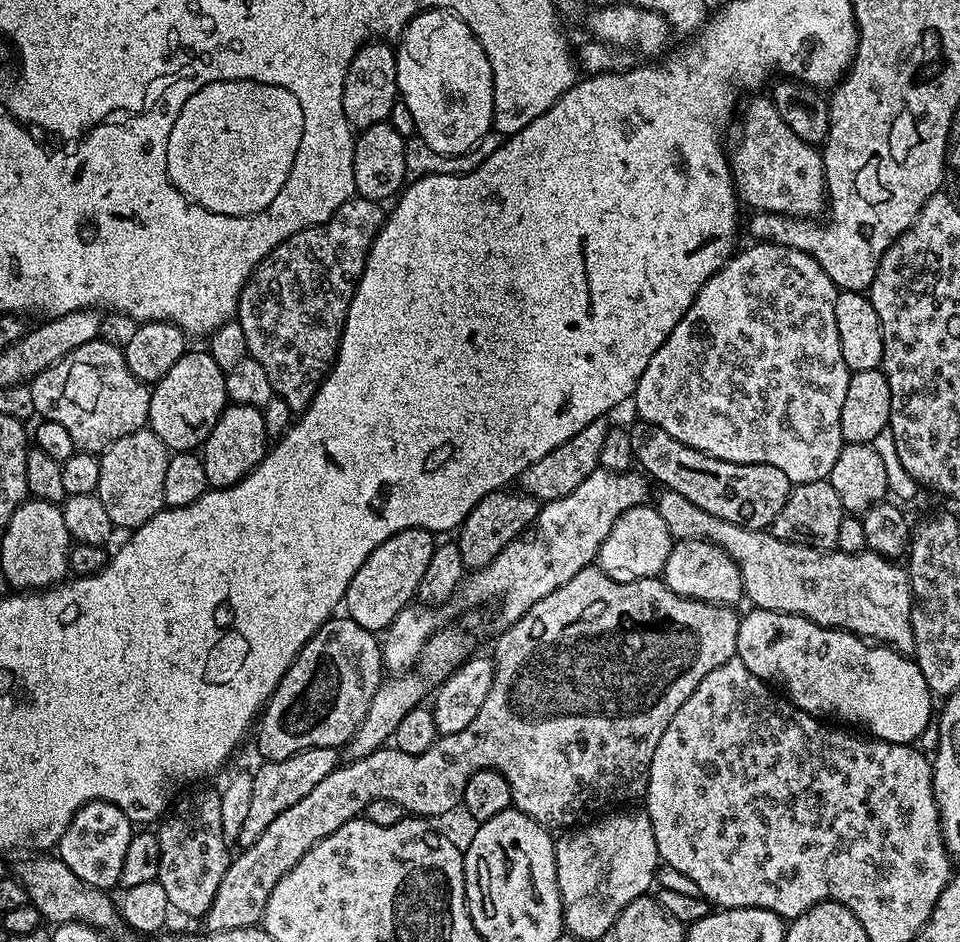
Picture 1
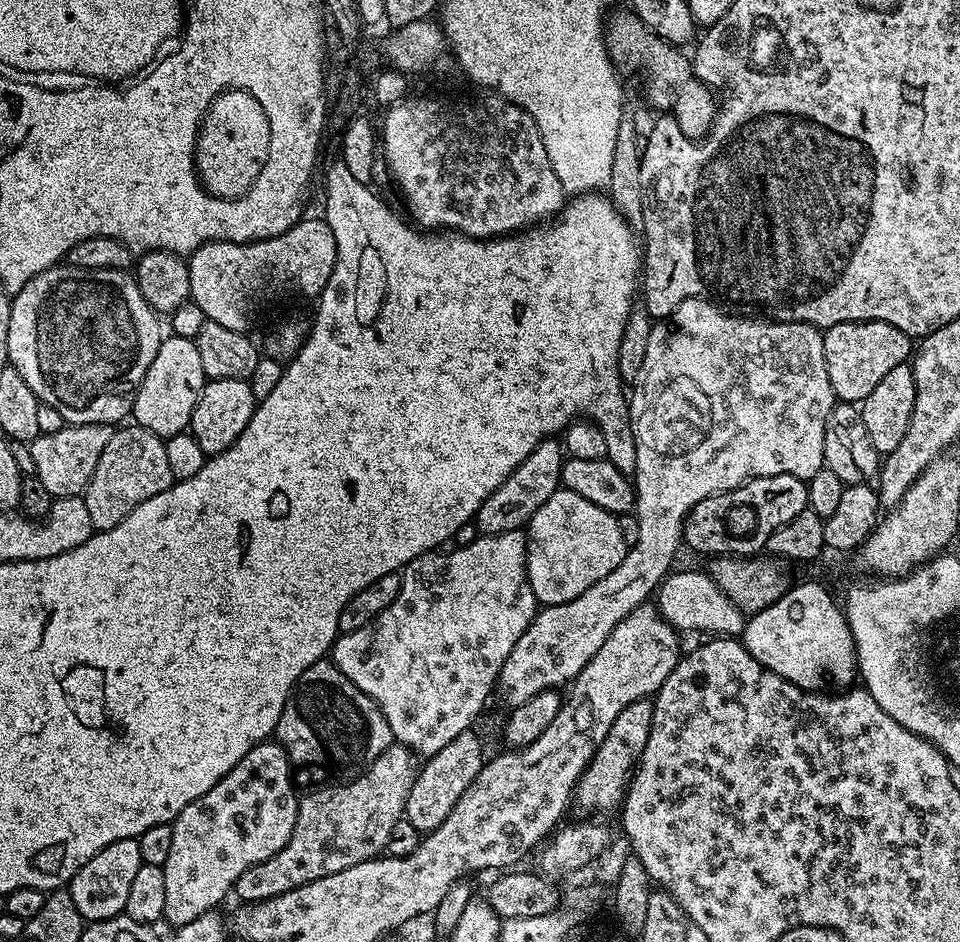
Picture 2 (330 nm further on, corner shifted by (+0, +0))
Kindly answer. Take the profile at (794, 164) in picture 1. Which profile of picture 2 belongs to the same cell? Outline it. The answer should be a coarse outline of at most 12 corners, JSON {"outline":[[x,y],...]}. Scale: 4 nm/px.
{"outline":[[630,10],[607,17],[621,73],[644,72],[649,102],[684,136],[707,136],[713,89],[679,47]]}

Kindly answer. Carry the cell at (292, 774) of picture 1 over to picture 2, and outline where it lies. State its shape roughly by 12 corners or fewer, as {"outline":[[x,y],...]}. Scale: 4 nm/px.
{"outline":[[393,742],[299,797],[290,842],[238,878],[258,904],[375,860],[418,760]]}

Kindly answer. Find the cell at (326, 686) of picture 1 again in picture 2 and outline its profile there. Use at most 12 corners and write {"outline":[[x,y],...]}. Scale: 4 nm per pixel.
{"outline":[[328,658],[298,678],[274,740],[352,780],[394,742]]}

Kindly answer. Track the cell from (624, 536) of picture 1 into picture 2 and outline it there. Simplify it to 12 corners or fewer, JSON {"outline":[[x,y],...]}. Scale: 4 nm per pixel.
{"outline":[[563,486],[526,525],[540,606],[578,598],[630,547]]}

